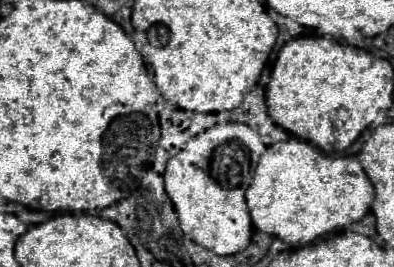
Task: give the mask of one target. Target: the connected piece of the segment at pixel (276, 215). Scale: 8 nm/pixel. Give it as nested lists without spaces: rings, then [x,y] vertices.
[[[300,138],[280,140],[264,148],[260,154],[260,162],[256,166],[254,180],[246,190],[246,202],[254,228],[270,236],[276,236],[292,246],[310,244],[332,229],[345,229],[354,223],[354,220],[360,220],[370,210],[372,196],[374,190],[362,170],[362,164],[348,156],[324,154],[316,146]]]

